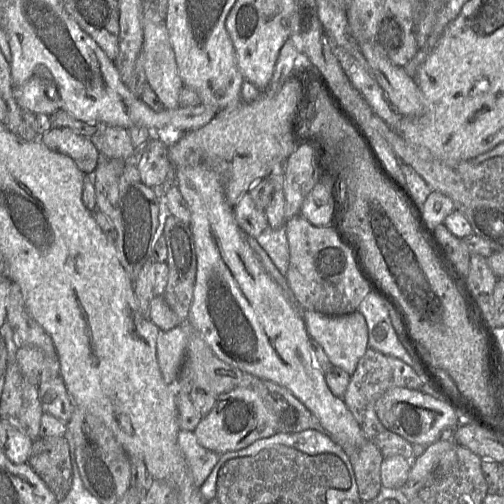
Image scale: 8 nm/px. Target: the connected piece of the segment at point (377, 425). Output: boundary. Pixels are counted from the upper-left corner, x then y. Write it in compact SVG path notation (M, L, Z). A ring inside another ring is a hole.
M369 347L358 361L355 371L350 375L350 381L342 400L367 439L375 443L383 456L397 455L414 460L412 457L412 444L402 436L389 431L381 424L376 414L376 403L382 395L393 388L420 390L423 384L424 382L411 366Z

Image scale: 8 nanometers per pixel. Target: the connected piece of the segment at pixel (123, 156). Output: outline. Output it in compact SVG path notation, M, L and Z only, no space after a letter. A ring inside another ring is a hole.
M100 126L91 141L103 158L127 161L135 152L130 133L126 128Z

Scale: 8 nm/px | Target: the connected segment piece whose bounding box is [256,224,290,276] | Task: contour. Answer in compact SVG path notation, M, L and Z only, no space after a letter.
M285 224L278 229L267 226L256 239L259 245L267 252L280 273L286 276L290 265L290 250Z

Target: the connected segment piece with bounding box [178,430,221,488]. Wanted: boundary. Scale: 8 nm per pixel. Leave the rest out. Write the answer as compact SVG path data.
M179 431L178 446L186 460L194 484L201 488L221 455L204 448L192 431Z

